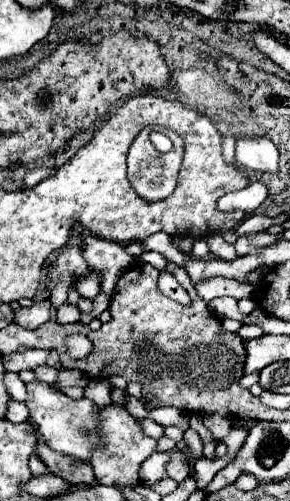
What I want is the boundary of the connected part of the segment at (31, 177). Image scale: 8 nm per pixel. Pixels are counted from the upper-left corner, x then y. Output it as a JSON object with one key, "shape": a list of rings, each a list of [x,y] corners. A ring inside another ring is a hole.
{"shape":[[[49,168],[31,170],[31,172],[27,172],[27,176],[25,176],[25,186],[27,186],[27,188],[33,188],[33,186],[37,186],[41,180],[45,180],[45,176],[51,176],[51,174],[53,174],[53,170],[49,170]]]}

